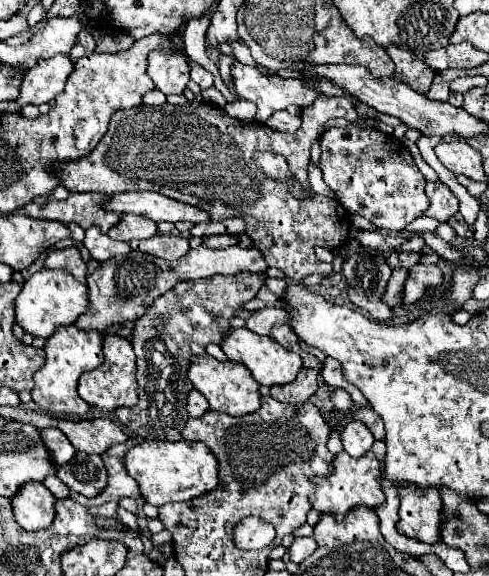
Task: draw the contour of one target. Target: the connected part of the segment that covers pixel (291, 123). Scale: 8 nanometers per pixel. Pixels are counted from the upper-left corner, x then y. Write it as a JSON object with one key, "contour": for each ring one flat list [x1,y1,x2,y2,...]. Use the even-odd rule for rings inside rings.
{"contour":[[281,110,279,114,273,114,271,120,267,122,269,128,275,128,275,130,281,130,281,132,297,132,299,126,301,126,301,120,291,116,287,110]]}

